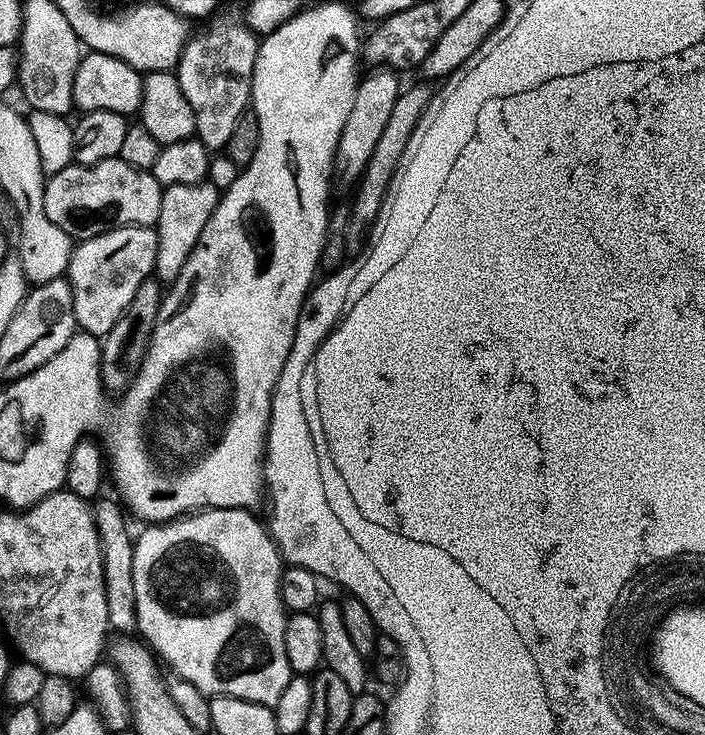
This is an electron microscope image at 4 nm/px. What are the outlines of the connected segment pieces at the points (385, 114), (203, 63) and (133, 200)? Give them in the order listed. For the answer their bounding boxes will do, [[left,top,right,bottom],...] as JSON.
[[332,66,402,185],[174,15,258,150],[44,158,162,242]]

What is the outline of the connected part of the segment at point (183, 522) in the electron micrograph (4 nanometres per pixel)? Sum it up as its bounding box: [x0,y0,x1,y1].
[134,508,294,706]

